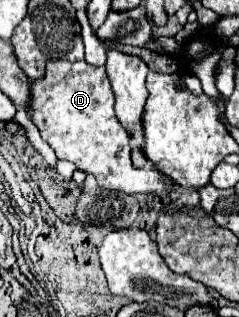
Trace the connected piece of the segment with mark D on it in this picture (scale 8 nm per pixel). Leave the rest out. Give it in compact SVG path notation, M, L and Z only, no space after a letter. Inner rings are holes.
M49 60L45 76L29 82L29 94L29 118L59 160L69 160L77 170L93 174L99 186L107 190L119 190L125 194L149 192L155 196L163 196L171 190L157 168L133 168L129 134L121 128L115 116L115 94L105 68L95 68L85 60Z

